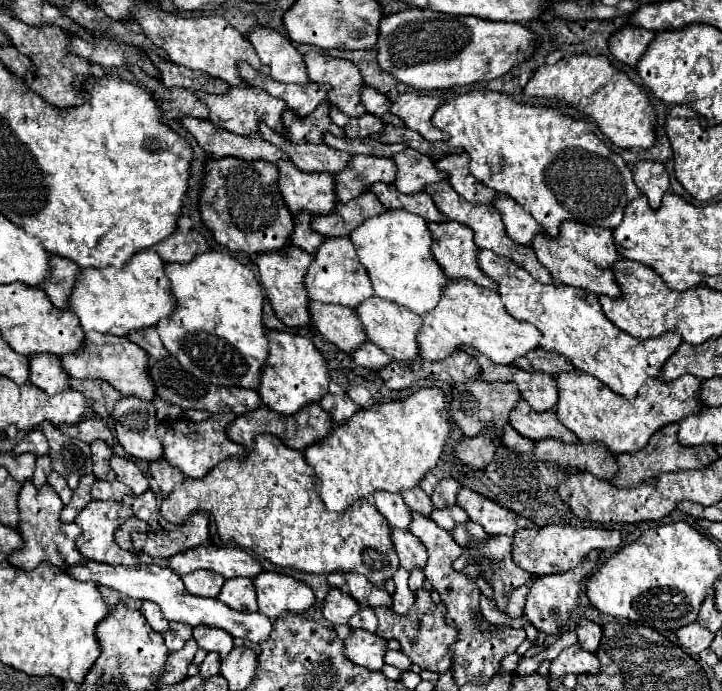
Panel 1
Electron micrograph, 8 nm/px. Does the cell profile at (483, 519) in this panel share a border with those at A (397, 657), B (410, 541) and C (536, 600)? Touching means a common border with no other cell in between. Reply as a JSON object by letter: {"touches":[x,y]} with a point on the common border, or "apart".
{"A":"apart","B":"apart","C":"apart"}

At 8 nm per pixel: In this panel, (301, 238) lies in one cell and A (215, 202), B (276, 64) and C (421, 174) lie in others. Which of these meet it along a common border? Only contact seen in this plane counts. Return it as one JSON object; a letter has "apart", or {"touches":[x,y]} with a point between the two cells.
{"A":{"touches":[292,231]},"B":"apart","C":"apart"}

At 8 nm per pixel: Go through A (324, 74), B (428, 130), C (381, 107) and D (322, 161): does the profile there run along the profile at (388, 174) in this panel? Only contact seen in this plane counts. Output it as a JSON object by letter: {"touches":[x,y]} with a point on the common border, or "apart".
{"A":"apart","B":"apart","C":"apart","D":{"touches":[345,168]}}

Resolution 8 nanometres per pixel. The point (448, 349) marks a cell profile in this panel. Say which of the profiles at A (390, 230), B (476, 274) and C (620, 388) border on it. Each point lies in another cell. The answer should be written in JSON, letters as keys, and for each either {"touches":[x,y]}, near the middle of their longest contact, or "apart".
{"A":{"touches":[439,300]},"B":{"touches":[475,283]},"C":{"touches":[520,319]}}

